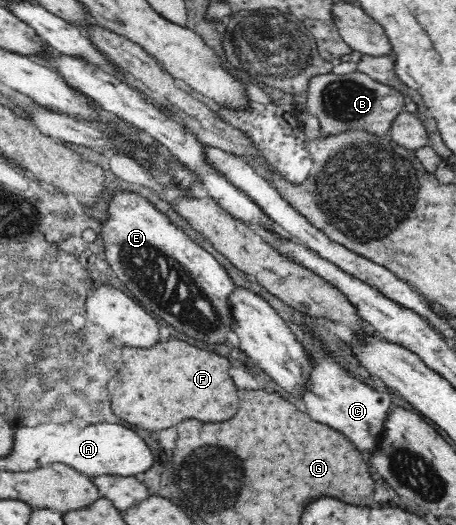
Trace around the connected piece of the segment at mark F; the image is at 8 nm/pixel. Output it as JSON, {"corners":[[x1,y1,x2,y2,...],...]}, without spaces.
{"corners":[[169,338,161,340,153,348,123,348,125,368,119,370,119,382,109,382,111,388,111,404,113,412,139,428,147,430,163,430,183,422,183,418,199,418,203,422,223,422,229,420,237,412,237,388,229,376,229,360,211,354,209,350,195,348,183,340]]}

